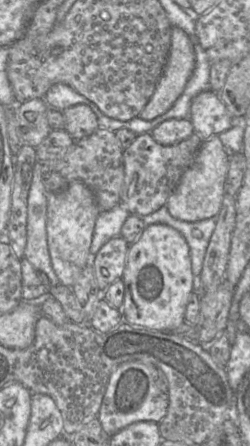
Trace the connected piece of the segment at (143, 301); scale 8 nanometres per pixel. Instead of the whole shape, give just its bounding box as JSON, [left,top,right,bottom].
[121,223,193,332]

